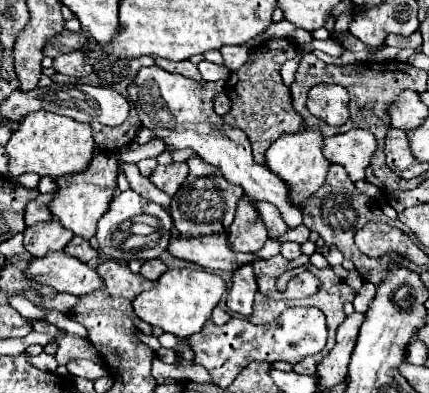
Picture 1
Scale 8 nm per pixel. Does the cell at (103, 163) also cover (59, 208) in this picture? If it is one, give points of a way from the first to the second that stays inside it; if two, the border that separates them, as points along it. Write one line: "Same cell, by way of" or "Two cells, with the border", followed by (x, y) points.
Same cell, by way of (82, 183)

